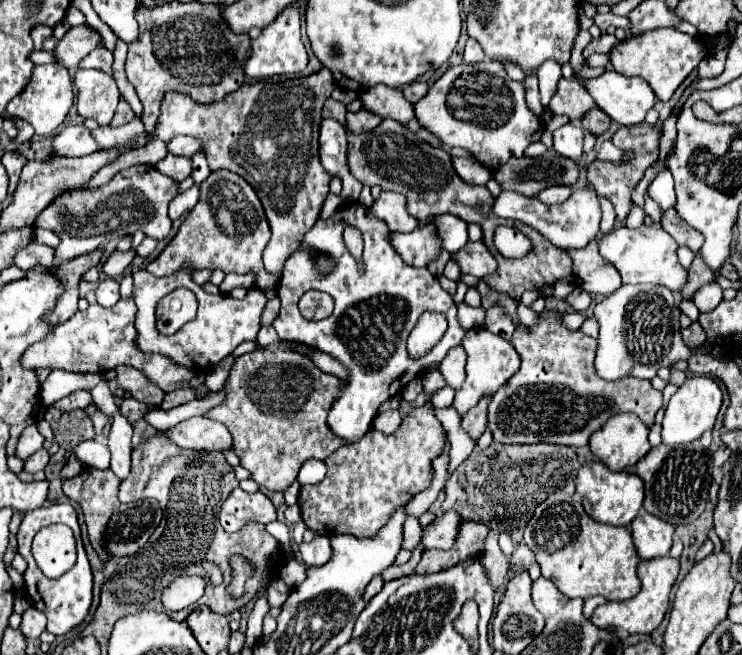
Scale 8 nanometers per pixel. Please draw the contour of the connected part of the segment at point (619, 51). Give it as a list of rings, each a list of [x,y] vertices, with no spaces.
[[[658,28],[644,32],[636,38],[628,38],[626,42],[618,42],[610,52],[610,62],[616,72],[622,76],[640,76],[654,90],[656,98],[668,102],[676,88],[686,80],[686,76],[700,64],[706,56],[706,46],[680,30],[674,28]]]

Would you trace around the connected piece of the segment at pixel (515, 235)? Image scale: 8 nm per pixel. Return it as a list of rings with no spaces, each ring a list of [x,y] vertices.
[[[512,226],[496,228],[494,244],[504,258],[522,258],[524,254],[528,254],[528,250],[532,250],[532,244],[528,242],[528,238]]]

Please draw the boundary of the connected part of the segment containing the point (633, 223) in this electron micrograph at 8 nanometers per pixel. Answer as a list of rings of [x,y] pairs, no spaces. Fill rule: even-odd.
[[[632,206],[628,218],[626,218],[626,226],[628,228],[640,228],[644,222],[644,210],[638,208],[638,206]]]

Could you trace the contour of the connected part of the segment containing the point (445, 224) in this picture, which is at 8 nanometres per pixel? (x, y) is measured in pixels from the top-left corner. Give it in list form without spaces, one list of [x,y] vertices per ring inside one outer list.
[[[438,214],[428,218],[424,224],[434,224],[440,240],[442,240],[442,248],[450,254],[454,254],[456,250],[460,250],[466,242],[468,242],[468,232],[466,232],[466,222],[452,216],[452,214]]]

